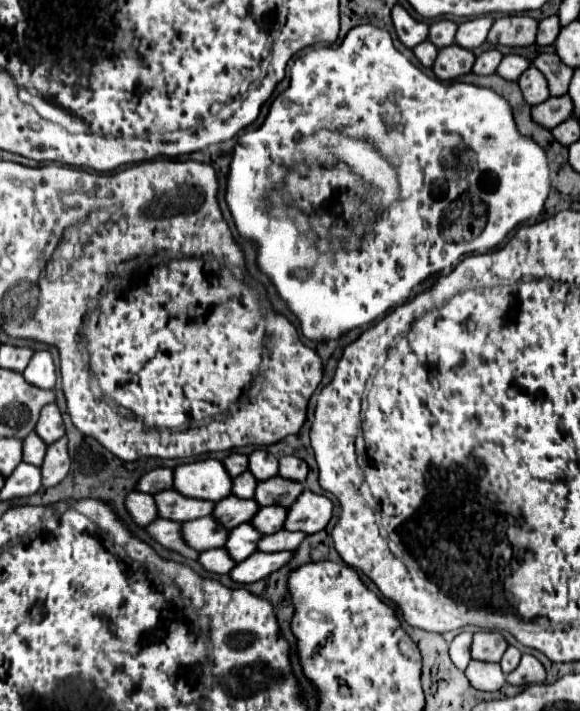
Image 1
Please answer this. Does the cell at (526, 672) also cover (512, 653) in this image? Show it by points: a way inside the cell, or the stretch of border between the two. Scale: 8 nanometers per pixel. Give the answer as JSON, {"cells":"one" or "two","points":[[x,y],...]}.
{"cells":"two","points":[[506,676],[509,673],[512,673],[519,666],[522,655]]}

